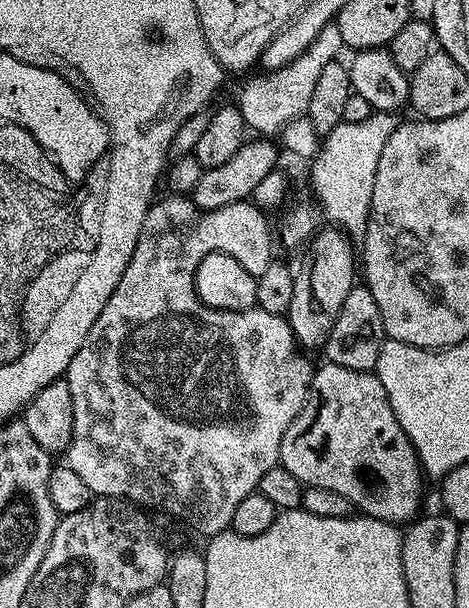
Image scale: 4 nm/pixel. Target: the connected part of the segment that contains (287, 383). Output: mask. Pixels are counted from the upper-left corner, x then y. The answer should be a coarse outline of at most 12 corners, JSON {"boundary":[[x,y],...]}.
{"boundary":[[159,197],[65,378],[92,496],[210,537],[279,463],[313,366],[206,307],[251,201]]}

